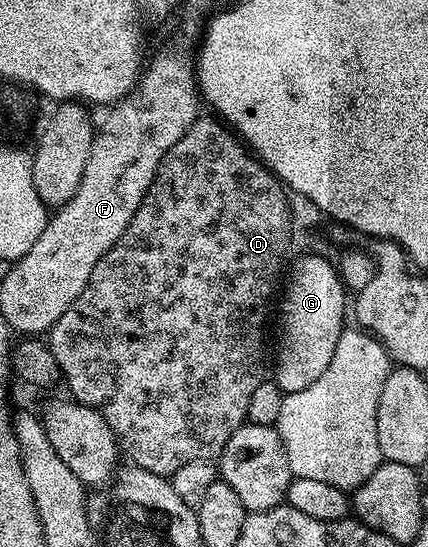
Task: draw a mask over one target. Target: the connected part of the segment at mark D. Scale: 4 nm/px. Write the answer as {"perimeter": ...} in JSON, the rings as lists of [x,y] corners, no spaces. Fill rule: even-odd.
{"perimeter":[[[208,116],[198,117],[197,121],[191,124],[191,128],[179,140],[179,144],[175,144],[175,148],[171,148],[171,152],[167,152],[165,159],[159,164],[155,180],[151,184],[148,194],[141,202],[141,207],[135,212],[135,216],[131,220],[131,224],[127,224],[127,228],[123,232],[123,236],[119,236],[119,240],[109,251],[103,256],[103,260],[99,260],[99,264],[95,264],[95,272],[91,272],[91,280],[87,280],[87,284],[83,288],[83,292],[79,292],[79,296],[71,308],[67,308],[67,312],[63,312],[63,316],[59,316],[59,320],[55,320],[55,324],[47,331],[47,345],[50,352],[55,356],[55,360],[61,369],[61,376],[64,385],[69,385],[69,390],[74,399],[82,402],[84,406],[90,406],[93,410],[103,416],[103,420],[107,420],[107,424],[113,430],[114,436],[117,438],[117,445],[122,451],[129,453],[129,462],[132,465],[141,467],[142,470],[159,474],[162,476],[172,476],[176,470],[183,468],[183,464],[191,464],[195,460],[213,460],[220,455],[222,448],[227,444],[227,440],[231,440],[231,436],[240,426],[246,425],[247,422],[247,403],[251,401],[251,392],[255,392],[255,388],[263,380],[261,374],[261,341],[265,338],[265,305],[269,302],[269,297],[273,294],[273,285],[277,282],[277,277],[281,274],[281,261],[285,258],[285,253],[289,250],[289,230],[291,231],[291,223],[289,220],[289,199],[287,197],[286,187],[275,175],[267,169],[267,167],[254,156],[249,147],[225,125],[224,122],[216,117]]]}

